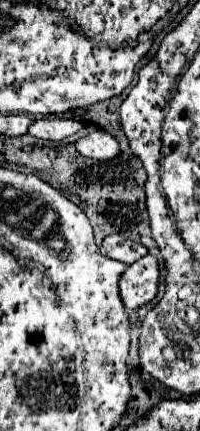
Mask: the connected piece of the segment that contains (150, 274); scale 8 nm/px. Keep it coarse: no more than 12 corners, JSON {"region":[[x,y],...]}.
{"region":[[140,257],[120,277],[128,311],[158,293],[158,261]]}

